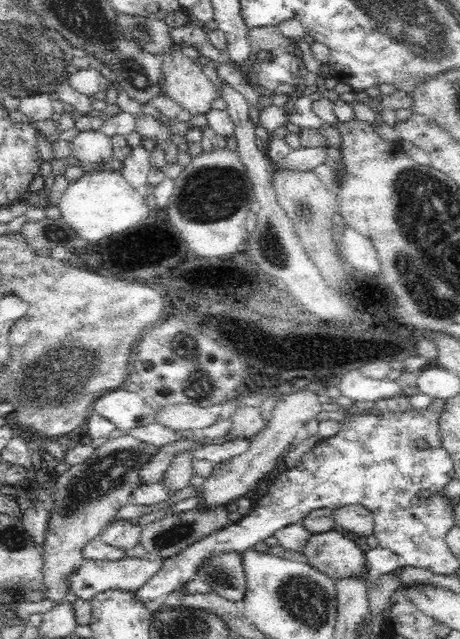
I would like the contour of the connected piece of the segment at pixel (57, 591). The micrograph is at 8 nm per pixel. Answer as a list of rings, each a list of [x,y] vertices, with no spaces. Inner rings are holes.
[[[122,436],[118,439],[110,439],[100,445],[92,454],[78,465],[71,466],[61,475],[54,475],[52,482],[44,484],[45,491],[53,491],[54,502],[47,505],[49,510],[49,522],[41,547],[43,557],[42,573],[43,582],[47,587],[47,599],[61,603],[66,593],[70,590],[70,575],[83,561],[82,549],[88,541],[92,541],[102,530],[113,521],[118,511],[128,505],[132,500],[134,488],[139,485],[139,473],[142,466],[150,461],[156,454],[158,448],[154,445],[144,443],[131,436]]]

